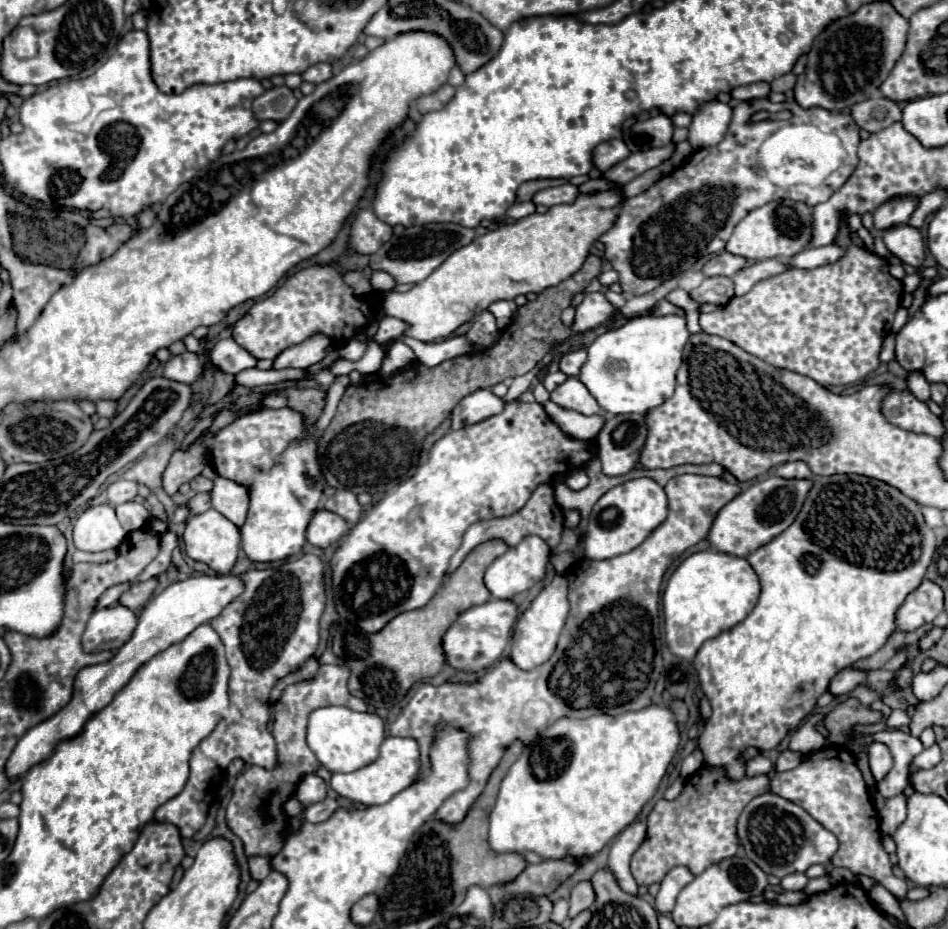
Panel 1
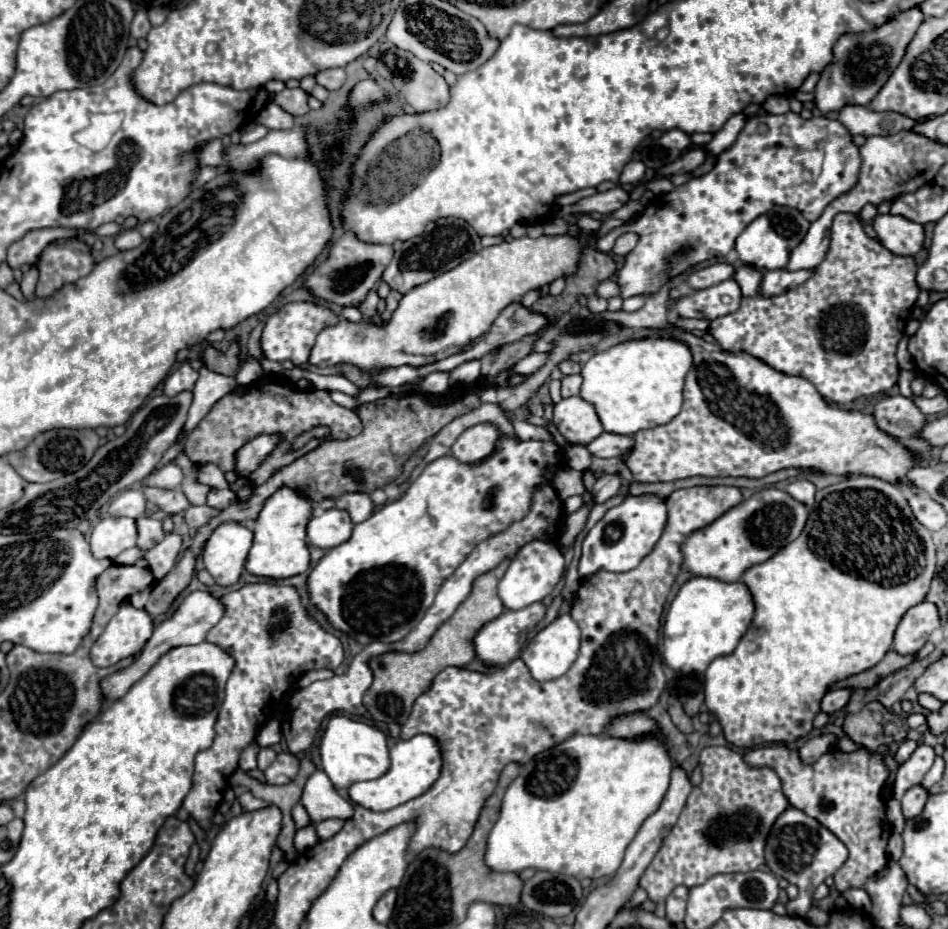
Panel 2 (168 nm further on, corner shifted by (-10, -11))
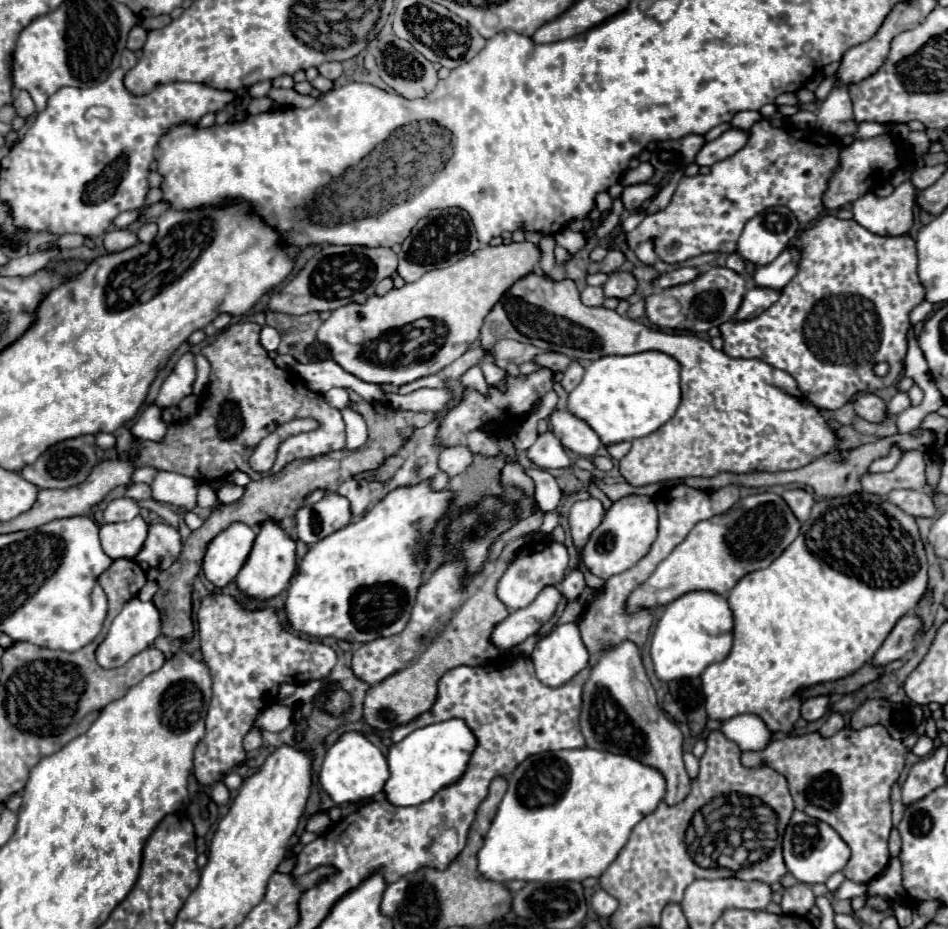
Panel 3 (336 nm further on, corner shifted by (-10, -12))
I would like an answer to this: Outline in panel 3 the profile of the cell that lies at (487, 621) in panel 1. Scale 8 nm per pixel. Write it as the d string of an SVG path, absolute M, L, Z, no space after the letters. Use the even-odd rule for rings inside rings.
M546 586L530 606L514 610L492 630L492 644L500 650L522 644L528 636L536 634L544 622L552 618L558 600L560 592L554 586Z

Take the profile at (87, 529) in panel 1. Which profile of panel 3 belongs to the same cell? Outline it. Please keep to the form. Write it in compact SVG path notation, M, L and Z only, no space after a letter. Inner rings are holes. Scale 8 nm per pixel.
M142 516L128 522L114 522L100 526L100 542L104 552L112 558L134 558L148 536L148 524Z

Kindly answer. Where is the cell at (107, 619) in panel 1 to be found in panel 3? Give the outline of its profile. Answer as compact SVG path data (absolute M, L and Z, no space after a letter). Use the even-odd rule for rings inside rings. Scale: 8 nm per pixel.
M132 598L124 604L122 612L112 620L112 626L102 640L102 644L96 648L96 660L102 668L118 668L124 666L132 656L146 650L154 638L160 634L160 614L152 602L140 602L138 598Z

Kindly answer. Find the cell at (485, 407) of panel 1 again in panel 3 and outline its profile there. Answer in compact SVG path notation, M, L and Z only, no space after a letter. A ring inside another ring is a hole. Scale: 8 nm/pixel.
M454 446L454 448L444 448L438 460L438 466L448 474L448 476L458 476L464 472L474 460L474 452L470 452L468 446Z

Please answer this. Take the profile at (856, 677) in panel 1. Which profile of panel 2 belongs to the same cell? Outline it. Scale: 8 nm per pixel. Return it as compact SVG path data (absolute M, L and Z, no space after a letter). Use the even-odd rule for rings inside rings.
M828 689L824 699L820 701L820 711L822 713L836 713L840 709L844 709L844 705L848 703L850 699L850 689Z

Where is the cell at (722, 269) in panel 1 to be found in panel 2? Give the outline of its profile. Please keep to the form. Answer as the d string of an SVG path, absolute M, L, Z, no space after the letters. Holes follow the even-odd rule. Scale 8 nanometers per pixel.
M714 263L710 267L704 267L704 269L698 269L698 271L692 271L686 279L686 283L692 287L692 289L706 289L706 287L712 287L720 281L726 281L730 279L734 273L734 267L728 265L728 263Z

